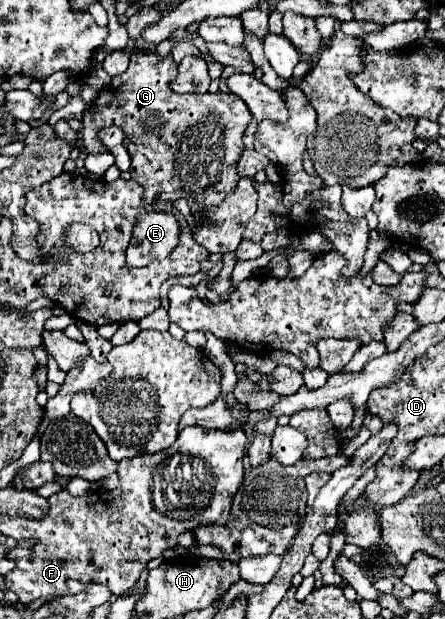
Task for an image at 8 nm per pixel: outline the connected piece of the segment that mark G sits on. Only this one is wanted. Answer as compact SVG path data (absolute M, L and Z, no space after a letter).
M156 53L132 55L130 65L122 75L112 77L112 83L104 87L84 113L82 113L82 143L88 153L100 153L102 145L96 137L98 129L106 125L118 125L126 133L126 149L132 157L130 175L144 187L144 201L176 201L186 199L192 213L200 213L204 207L220 205L238 185L236 163L242 155L244 131L252 119L250 111L232 111L230 101L204 101L212 95L178 95L170 89L176 75L174 59L160 57Z

